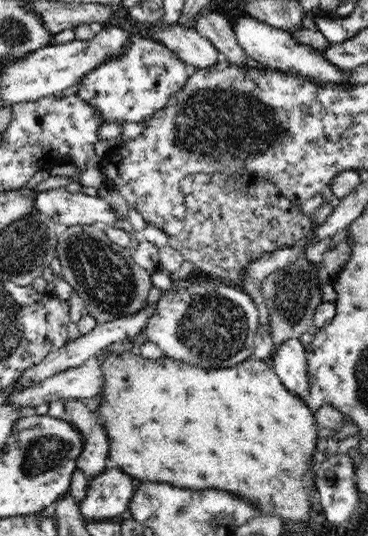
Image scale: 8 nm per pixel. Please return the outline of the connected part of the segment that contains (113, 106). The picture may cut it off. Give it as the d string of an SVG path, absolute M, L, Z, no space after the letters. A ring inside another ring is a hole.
M137 37L128 55L101 65L79 82L77 96L95 105L104 114L104 125L112 123L142 123L163 108L191 76L192 69L177 55L154 39Z

